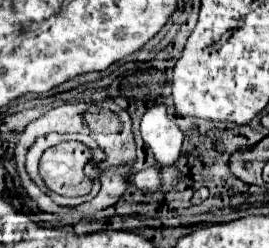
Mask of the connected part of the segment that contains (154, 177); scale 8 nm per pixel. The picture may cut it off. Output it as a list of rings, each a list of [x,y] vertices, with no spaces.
[[[146,168],[146,170],[140,170],[132,176],[132,184],[142,190],[142,192],[148,192],[148,190],[154,190],[160,182],[160,172],[158,168]]]

